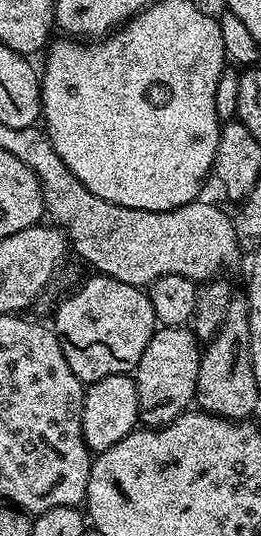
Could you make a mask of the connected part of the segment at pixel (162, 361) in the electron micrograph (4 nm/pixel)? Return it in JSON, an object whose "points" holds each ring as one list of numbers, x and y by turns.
{"points":[[165,326,145,344,141,360,135,365,133,377,137,384,139,421,144,427,168,426,195,402,197,372,201,343,187,326]]}

